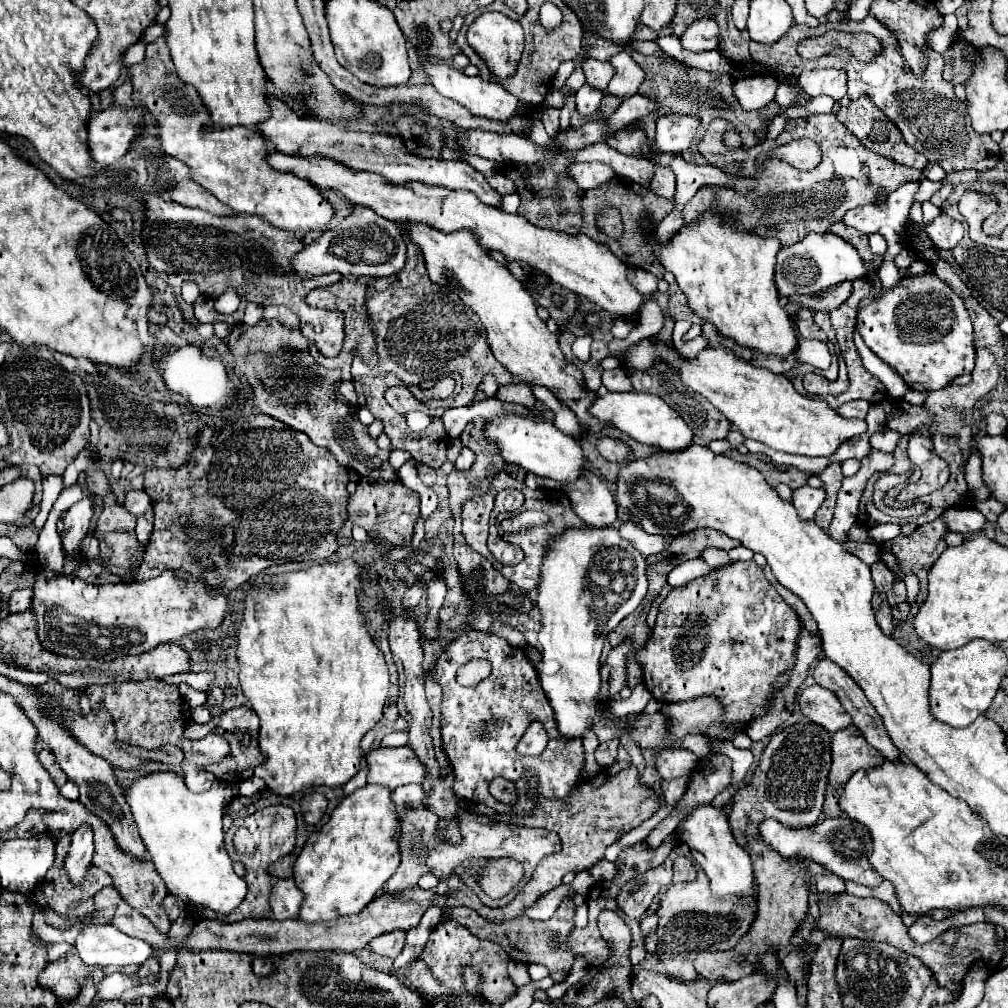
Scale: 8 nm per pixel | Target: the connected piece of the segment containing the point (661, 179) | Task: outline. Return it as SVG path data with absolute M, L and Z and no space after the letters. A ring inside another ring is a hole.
M656 166L654 170L654 180L650 184L650 190L658 196L664 196L664 198L672 198L674 192L676 192L676 176L672 172L672 168L666 168L666 166Z

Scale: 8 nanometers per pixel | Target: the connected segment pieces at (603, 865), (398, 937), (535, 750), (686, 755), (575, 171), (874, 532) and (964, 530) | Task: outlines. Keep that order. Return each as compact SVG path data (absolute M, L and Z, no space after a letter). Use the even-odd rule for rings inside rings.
M600 860L590 868L590 874L594 880L612 880L616 876L616 866L614 866L614 862Z
M386 932L386 934L370 940L370 948L376 954L388 956L388 958L396 958L400 954L402 946L404 946L404 932Z
M528 728L522 740L518 742L518 754L524 754L524 756L536 756L544 748L546 748L546 736L536 728Z
M686 748L662 750L656 758L656 772L660 778L670 780L678 776L688 776L698 766L698 756Z
M574 162L570 166L570 178L574 180L574 184L580 188L580 190L590 190L590 188L598 188L600 184L604 184L606 180L612 180L616 178L618 174L602 164L602 162Z
M880 524L878 528L870 528L868 530L868 536L872 536L878 542L886 542L892 536L896 536L898 532L900 532L900 526L898 524Z
M948 508L942 514L942 520L946 520L946 528L960 534L974 534L982 530L986 518L976 508Z

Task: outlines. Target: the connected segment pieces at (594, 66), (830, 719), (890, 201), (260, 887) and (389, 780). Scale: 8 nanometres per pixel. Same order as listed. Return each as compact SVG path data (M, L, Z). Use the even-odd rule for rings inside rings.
M586 58L582 62L582 72L586 76L586 84L596 90L606 90L610 78L614 76L614 68L608 62L600 62L596 58Z
M818 684L808 686L800 692L800 708L804 716L824 726L828 732L838 732L852 726L850 714L844 710L838 696Z
M920 182L904 184L896 192L888 194L882 204L854 208L846 212L842 222L864 234L882 234L888 242L888 252L884 256L894 260L896 254L906 246L906 214L912 206L918 184Z
M242 858L240 862L246 864L246 884L248 884L248 896L242 902L242 906L238 910L234 910L232 914L226 916L228 922L240 922L248 916L264 916L270 912L270 888L272 888L272 880L266 874L266 866L264 864L252 864L250 858Z
M376 748L366 754L368 784L384 784L398 788L410 782L420 784L426 776L426 768L418 762L416 754L408 748Z

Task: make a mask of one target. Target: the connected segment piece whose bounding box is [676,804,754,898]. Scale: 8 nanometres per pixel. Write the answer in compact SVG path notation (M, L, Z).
M710 804L696 808L678 828L678 836L688 844L694 860L706 872L710 880L710 890L714 896L754 896L754 868L748 852L736 844L728 816L724 810L716 810Z

